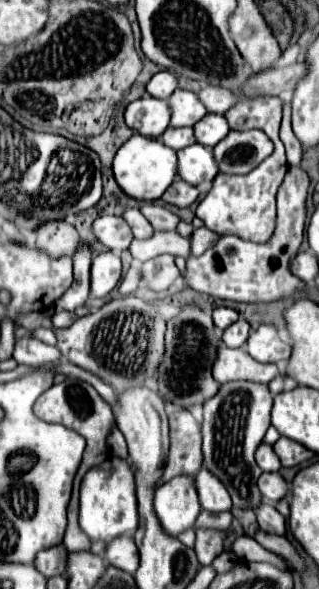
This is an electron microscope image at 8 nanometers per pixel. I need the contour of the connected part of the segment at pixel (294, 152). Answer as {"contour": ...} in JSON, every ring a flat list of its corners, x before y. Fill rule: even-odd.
{"contour":[[285,103,283,107,283,123,281,123,281,141,285,145,285,153,287,153,287,161,289,165,299,165,301,161,301,143,299,139,293,135,291,131,291,109]]}

